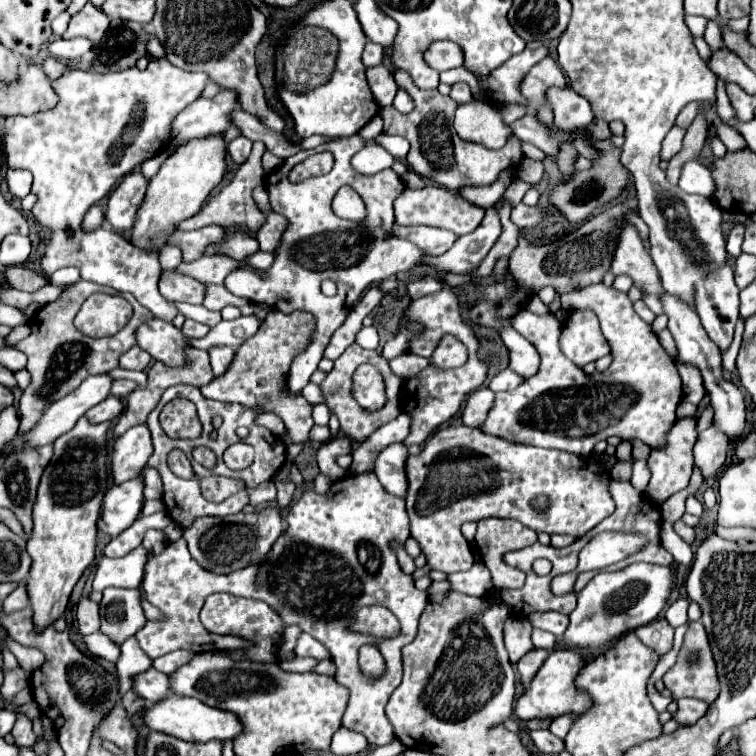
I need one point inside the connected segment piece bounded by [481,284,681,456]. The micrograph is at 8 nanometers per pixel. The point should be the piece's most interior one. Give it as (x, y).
(560, 407)

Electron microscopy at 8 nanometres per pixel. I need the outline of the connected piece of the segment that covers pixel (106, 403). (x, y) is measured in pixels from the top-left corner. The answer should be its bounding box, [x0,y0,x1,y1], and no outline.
[87,396,123,424]

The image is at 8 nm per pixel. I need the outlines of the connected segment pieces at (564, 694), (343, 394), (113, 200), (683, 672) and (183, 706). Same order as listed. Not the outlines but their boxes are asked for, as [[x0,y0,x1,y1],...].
[[513,650,591,720],[321,344,403,440],[105,172,149,232],[663,622,719,704],[143,694,243,742]]

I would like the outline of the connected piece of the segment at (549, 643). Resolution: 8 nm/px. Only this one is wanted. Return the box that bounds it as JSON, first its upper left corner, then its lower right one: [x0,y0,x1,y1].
[531,628,555,650]

